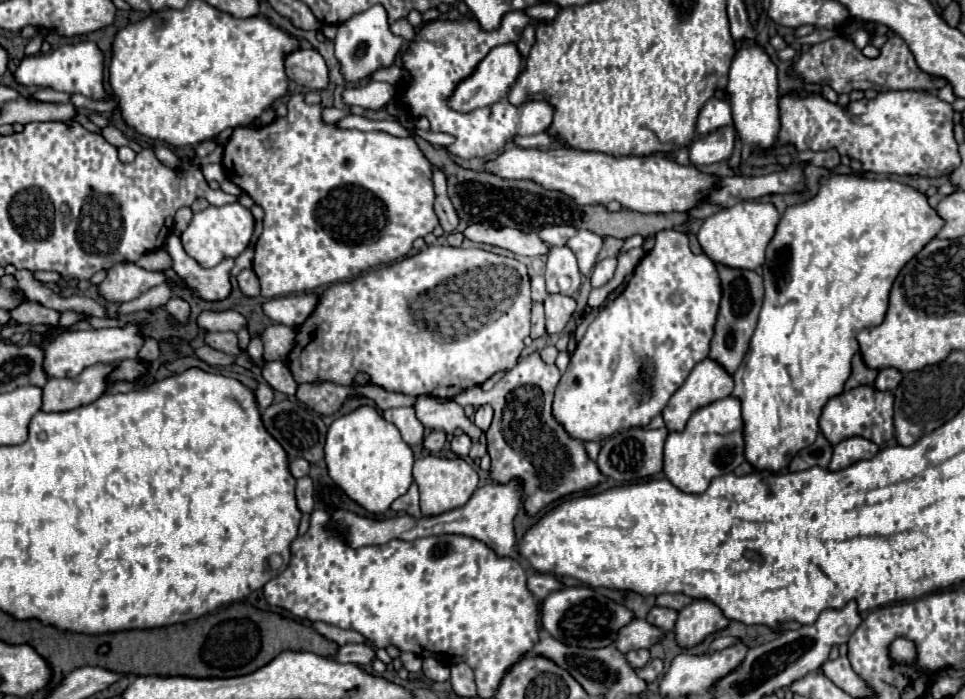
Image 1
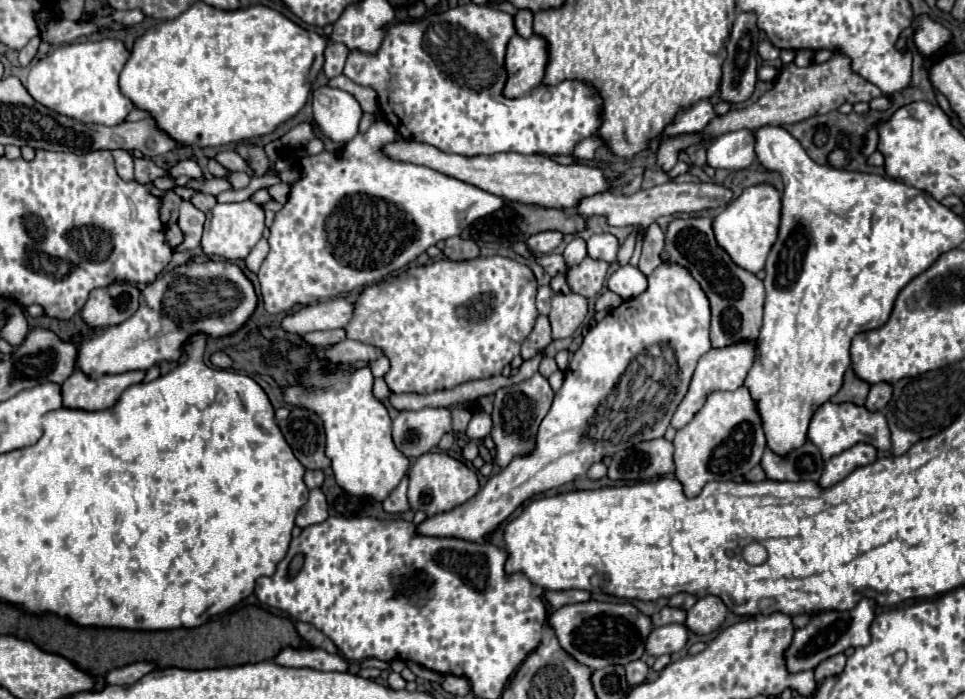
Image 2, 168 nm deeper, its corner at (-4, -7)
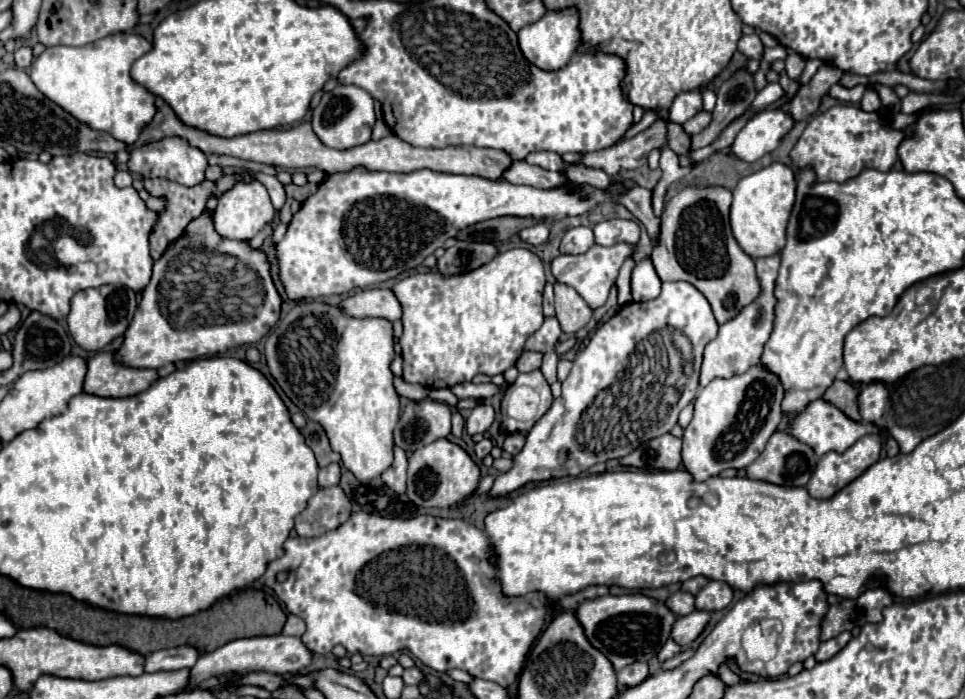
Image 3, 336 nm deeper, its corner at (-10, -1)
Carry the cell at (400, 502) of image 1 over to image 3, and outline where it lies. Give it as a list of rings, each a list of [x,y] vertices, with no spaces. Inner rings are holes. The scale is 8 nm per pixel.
[[[394,446],[394,464],[382,474],[382,482],[396,494],[406,492],[406,468],[408,468],[406,452]]]

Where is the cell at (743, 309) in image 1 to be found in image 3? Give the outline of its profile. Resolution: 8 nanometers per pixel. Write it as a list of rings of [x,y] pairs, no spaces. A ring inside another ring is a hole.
[[[684,188],[664,208],[660,218],[660,234],[654,244],[654,268],[666,280],[686,280],[694,284],[712,304],[718,324],[736,318],[742,308],[752,304],[760,294],[760,278],[754,260],[738,246],[732,236],[728,212],[732,194],[726,188]]]

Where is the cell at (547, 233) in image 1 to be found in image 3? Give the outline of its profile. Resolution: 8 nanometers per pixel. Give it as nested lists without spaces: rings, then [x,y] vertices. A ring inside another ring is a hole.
[[[538,224],[538,226],[532,226],[532,228],[524,228],[520,232],[520,238],[528,244],[534,244],[534,246],[546,244],[548,236],[550,236],[550,224]]]

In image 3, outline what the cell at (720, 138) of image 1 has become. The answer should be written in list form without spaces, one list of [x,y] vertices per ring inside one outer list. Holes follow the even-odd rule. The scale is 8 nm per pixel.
[[[764,110],[750,118],[746,126],[736,134],[730,152],[742,162],[756,162],[764,154],[772,152],[792,126],[794,120],[782,110]]]

